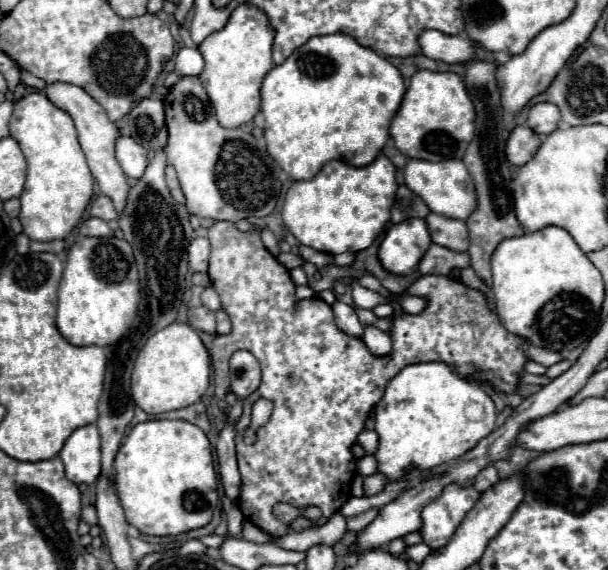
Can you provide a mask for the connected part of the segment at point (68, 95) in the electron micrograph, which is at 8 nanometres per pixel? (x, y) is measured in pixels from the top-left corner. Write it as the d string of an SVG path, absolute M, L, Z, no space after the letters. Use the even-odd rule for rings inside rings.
M51 83L51 85L47 85L45 95L51 99L51 103L55 107L59 107L67 115L71 115L75 129L77 129L77 135L79 135L79 145L81 145L81 149L87 157L89 169L91 169L91 173L93 173L93 177L99 185L99 191L101 191L101 195L107 195L113 201L115 209L121 217L123 209L127 205L127 193L129 193L131 185L129 185L127 175L123 173L123 169L121 169L121 165L117 163L117 157L115 157L115 143L121 137L119 127L109 121L103 107L99 107L99 103L95 103L95 99L91 99L91 95L87 95L81 87L67 85L67 83Z

